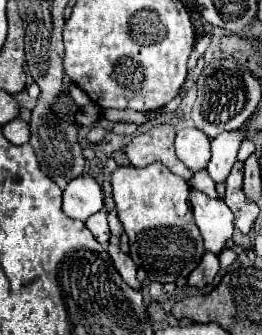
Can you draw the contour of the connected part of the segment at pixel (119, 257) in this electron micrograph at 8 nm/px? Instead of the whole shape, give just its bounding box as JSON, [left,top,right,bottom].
[108,245,142,289]

